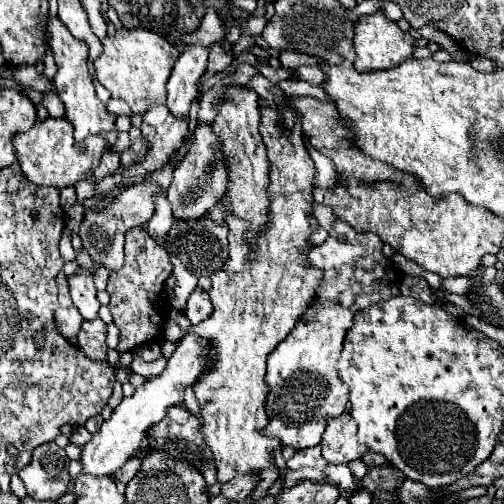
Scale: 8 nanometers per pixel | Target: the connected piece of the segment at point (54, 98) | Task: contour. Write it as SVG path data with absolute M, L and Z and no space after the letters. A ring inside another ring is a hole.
M46 91L44 93L44 99L42 99L42 105L44 109L48 111L50 117L62 117L64 115L64 103L60 101L60 97L52 91Z

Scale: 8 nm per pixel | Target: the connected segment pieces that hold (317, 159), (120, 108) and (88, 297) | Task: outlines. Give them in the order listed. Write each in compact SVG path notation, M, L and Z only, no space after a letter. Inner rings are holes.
M308 147L308 151L310 151L310 157L312 157L312 161L314 161L316 169L318 169L314 185L330 187L330 185L334 183L334 179L336 179L336 171L334 171L334 165L332 165L332 161L330 161L328 157L324 157L322 153L318 153L316 149L312 149L312 147Z
M110 99L106 107L108 107L108 111L110 111L112 115L126 115L126 117L132 117L130 107L128 107L124 101L120 101L120 99Z
M80 267L78 273L68 279L68 285L70 285L70 297L72 297L74 305L78 307L83 319L96 319L101 304L96 299L96 287L92 281L92 273L88 273L86 269Z

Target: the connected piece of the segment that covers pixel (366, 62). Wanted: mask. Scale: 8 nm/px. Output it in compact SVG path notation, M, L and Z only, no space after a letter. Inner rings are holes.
M378 9L378 13L374 15L364 15L358 25L356 25L356 37L354 37L354 49L356 49L356 69L358 71L376 71L376 69L390 69L396 67L400 61L404 61L406 57L410 57L416 49L414 45L414 37L400 29L398 23L394 23L392 19L388 19L384 15L382 9Z

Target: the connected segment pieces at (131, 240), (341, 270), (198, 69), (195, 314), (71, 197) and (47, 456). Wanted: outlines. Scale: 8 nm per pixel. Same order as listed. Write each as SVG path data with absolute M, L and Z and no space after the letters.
M132 227L126 233L126 263L120 273L112 273L108 279L106 291L110 293L110 311L114 323L120 329L120 345L118 351L126 353L138 345L144 345L150 339L160 337L164 315L152 307L152 301L160 303L162 299L162 283L164 277L172 273L172 265L168 255L148 237L144 227Z
M316 205L316 217L330 237L312 249L310 265L324 269L324 279L316 289L316 299L300 317L298 325L270 353L266 373L266 383L270 387L266 401L270 417L268 433L280 437L284 445L294 449L318 445L326 423L346 411L348 393L342 393L338 375L338 359L346 329L360 309L398 295L402 279L402 271L382 255L382 241L374 233L356 233L348 223L336 221L332 211L324 205Z
M188 45L182 55L176 59L172 67L172 75L168 79L168 109L174 117L188 117L190 105L198 93L198 79L206 73L208 65L208 49Z
M196 287L196 291L188 297L186 309L184 309L186 317L190 319L190 323L200 323L204 317L208 317L208 313L212 313L212 305L210 305L210 297L202 287Z
M62 187L60 189L60 205L64 207L64 209L68 209L68 207L72 207L76 203L76 191L74 191L74 187Z
M54 441L34 449L32 463L18 473L26 485L28 497L34 501L56 501L68 485L68 455Z

